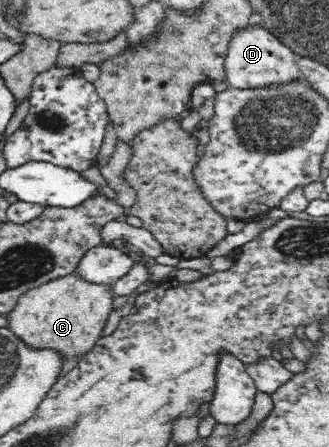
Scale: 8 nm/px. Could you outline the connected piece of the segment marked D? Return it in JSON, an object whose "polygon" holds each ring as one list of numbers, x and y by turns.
{"polygon":[[263,24,238,28,229,39,228,51,224,56,225,81,230,88,253,88,281,84,303,77,295,63,296,54,278,36,270,33]]}

